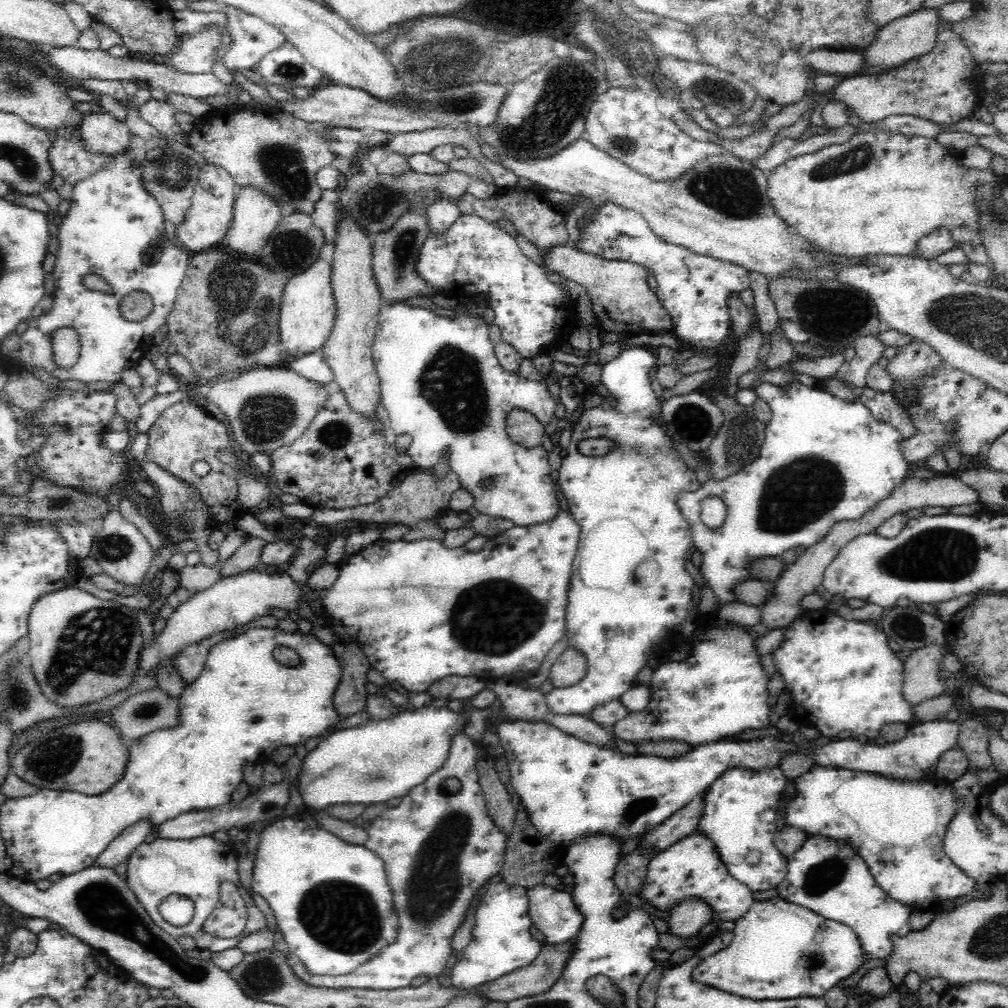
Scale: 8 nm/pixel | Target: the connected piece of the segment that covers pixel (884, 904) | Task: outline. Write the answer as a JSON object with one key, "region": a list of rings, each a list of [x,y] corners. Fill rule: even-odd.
{"region":[[[822,835],[807,837],[797,851],[787,856],[784,882],[778,884],[778,898],[818,913],[828,920],[848,926],[858,935],[864,960],[886,958],[893,951],[890,935],[904,937],[911,929],[909,918],[915,906],[893,900],[873,878],[856,847]]]}

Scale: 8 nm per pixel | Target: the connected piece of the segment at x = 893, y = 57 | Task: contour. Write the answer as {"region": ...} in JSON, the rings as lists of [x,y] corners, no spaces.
{"region":[[[936,8],[918,9],[912,14],[893,20],[876,33],[875,39],[861,52],[865,64],[870,68],[896,69],[911,59],[932,52],[937,37],[937,24],[942,20]]]}

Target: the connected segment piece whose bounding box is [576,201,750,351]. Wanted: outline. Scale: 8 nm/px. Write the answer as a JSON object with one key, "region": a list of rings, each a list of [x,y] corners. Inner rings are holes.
{"region":[[[609,201],[596,212],[586,227],[580,230],[576,248],[606,260],[630,261],[644,267],[647,272],[652,272],[658,284],[655,294],[676,323],[674,336],[683,340],[683,344],[696,346],[703,351],[714,350],[721,344],[721,340],[730,334],[731,318],[728,312],[728,301],[726,301],[729,300],[730,294],[741,293],[745,288],[750,287],[748,278],[750,272],[745,268],[711,256],[694,254],[687,248],[664,242],[654,234],[648,221],[638,212],[617,206]]]}

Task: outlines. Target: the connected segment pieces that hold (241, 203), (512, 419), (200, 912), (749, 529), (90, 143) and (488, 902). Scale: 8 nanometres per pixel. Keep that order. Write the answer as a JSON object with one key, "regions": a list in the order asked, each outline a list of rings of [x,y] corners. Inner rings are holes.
{"regions":[[[[239,187],[236,200],[234,200],[232,223],[229,232],[224,236],[222,248],[234,250],[240,254],[254,254],[256,251],[264,249],[266,241],[280,224],[280,208],[265,194],[262,194],[257,188]]],[[[512,410],[506,416],[506,431],[510,438],[518,445],[527,449],[540,450],[545,434],[545,426],[541,424],[536,416],[524,410]]],[[[212,835],[199,836],[186,840],[174,840],[158,837],[150,843],[138,844],[132,854],[128,856],[128,878],[127,883],[131,891],[137,896],[137,900],[145,906],[148,915],[153,922],[175,940],[180,936],[191,936],[195,940],[196,948],[209,949],[211,952],[222,952],[223,950],[236,947],[240,938],[219,939],[211,937],[202,932],[202,926],[207,916],[215,910],[219,901],[220,886],[223,881],[232,882],[238,888],[242,899],[248,906],[247,914],[250,919],[250,933],[256,934],[267,927],[264,914],[255,906],[254,899],[249,887],[240,883],[238,869],[238,857],[235,846],[226,844]],[[171,895],[179,895],[190,899],[194,904],[194,914],[186,926],[172,926],[162,919],[160,906]]],[[[764,382],[757,383],[754,387],[754,390],[756,391],[756,395],[759,396],[759,398],[762,398],[768,405],[769,408],[771,409],[772,416],[770,422],[765,425],[765,436],[762,444],[762,450],[759,452],[758,458],[752,462],[752,464],[748,464],[748,466],[742,467],[739,471],[736,471],[735,473],[732,473],[730,476],[727,476],[724,480],[716,480],[712,479],[712,476],[703,484],[701,485],[700,490],[693,490],[692,492],[690,491],[684,491],[683,493],[680,493],[677,496],[677,507],[679,508],[679,511],[682,513],[682,517],[688,521],[688,525],[691,527],[691,538],[692,542],[695,546],[695,548],[702,554],[702,561],[701,561],[701,566],[699,568],[699,572],[702,576],[704,576],[705,583],[708,584],[708,588],[712,588],[712,592],[716,594],[716,598],[718,598],[718,604],[720,606],[724,606],[724,604],[729,604],[729,603],[738,603],[736,602],[736,597],[734,597],[734,586],[738,586],[738,584],[741,584],[744,582],[744,580],[749,580],[750,579],[750,562],[752,560],[758,560],[766,557],[778,557],[780,556],[783,552],[786,552],[787,550],[790,550],[791,548],[797,547],[797,546],[802,546],[804,547],[804,550],[806,550],[809,546],[812,546],[813,544],[816,544],[821,538],[824,538],[826,534],[828,534],[828,530],[832,528],[834,524],[838,524],[838,522],[844,522],[844,520],[858,520],[860,516],[864,516],[866,514],[865,512],[868,509],[871,509],[875,504],[878,504],[878,501],[881,501],[883,498],[886,498],[893,490],[894,487],[897,487],[898,485],[901,484],[902,481],[905,481],[908,476],[911,475],[911,473],[908,473],[908,467],[910,464],[906,463],[906,459],[902,457],[902,453],[900,453],[900,444],[902,444],[904,438],[902,438],[902,435],[898,430],[894,429],[894,427],[890,426],[888,423],[880,423],[874,416],[872,416],[872,413],[870,413],[870,410],[866,408],[860,400],[857,400],[855,402],[846,402],[844,400],[840,400],[840,398],[836,398],[836,396],[832,396],[832,394],[829,394],[823,388],[821,387],[809,387],[804,384],[800,384],[799,382],[793,383],[792,385],[785,386],[785,388],[782,388],[782,386],[774,386],[774,384],[766,384]],[[714,495],[715,497],[718,497],[719,499],[722,499],[724,501],[724,504],[726,505],[727,508],[727,516],[726,520],[724,520],[724,524],[720,526],[720,528],[717,529],[711,529],[709,526],[706,524],[702,523],[701,519],[701,506],[703,504],[703,500]]],[[[91,108],[90,116],[82,120],[80,128],[83,145],[90,154],[118,154],[129,145],[131,133],[124,121],[118,121],[112,114],[100,108]]],[[[487,881],[481,887],[486,892],[476,906],[472,941],[449,968],[451,984],[460,990],[469,990],[525,967],[538,956],[543,945],[530,934],[533,920],[530,919],[529,896],[525,888],[518,888],[518,884],[509,886],[504,881]]]]}

